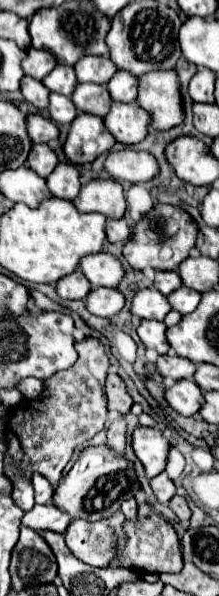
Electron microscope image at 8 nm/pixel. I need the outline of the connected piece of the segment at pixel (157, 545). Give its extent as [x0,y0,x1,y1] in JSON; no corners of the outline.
[114,503,182,575]

